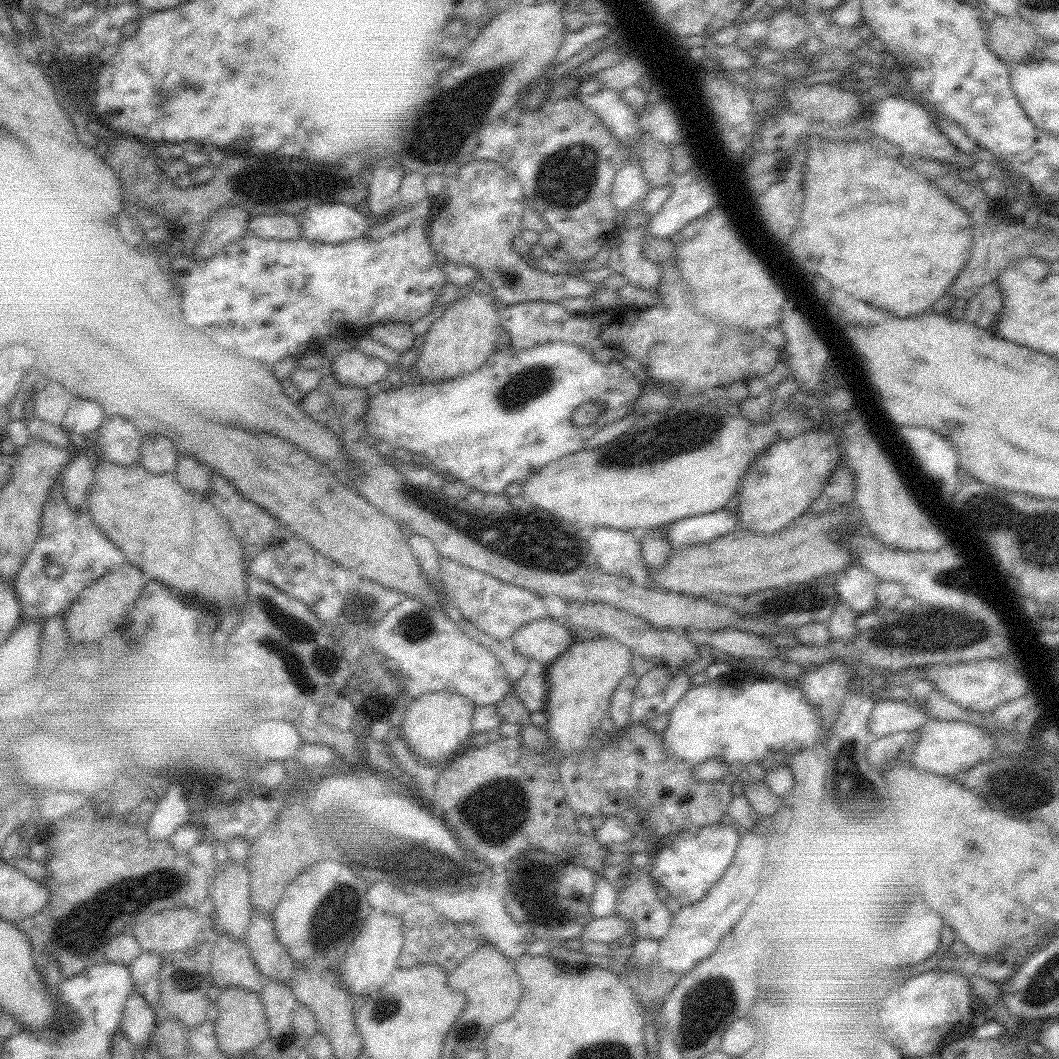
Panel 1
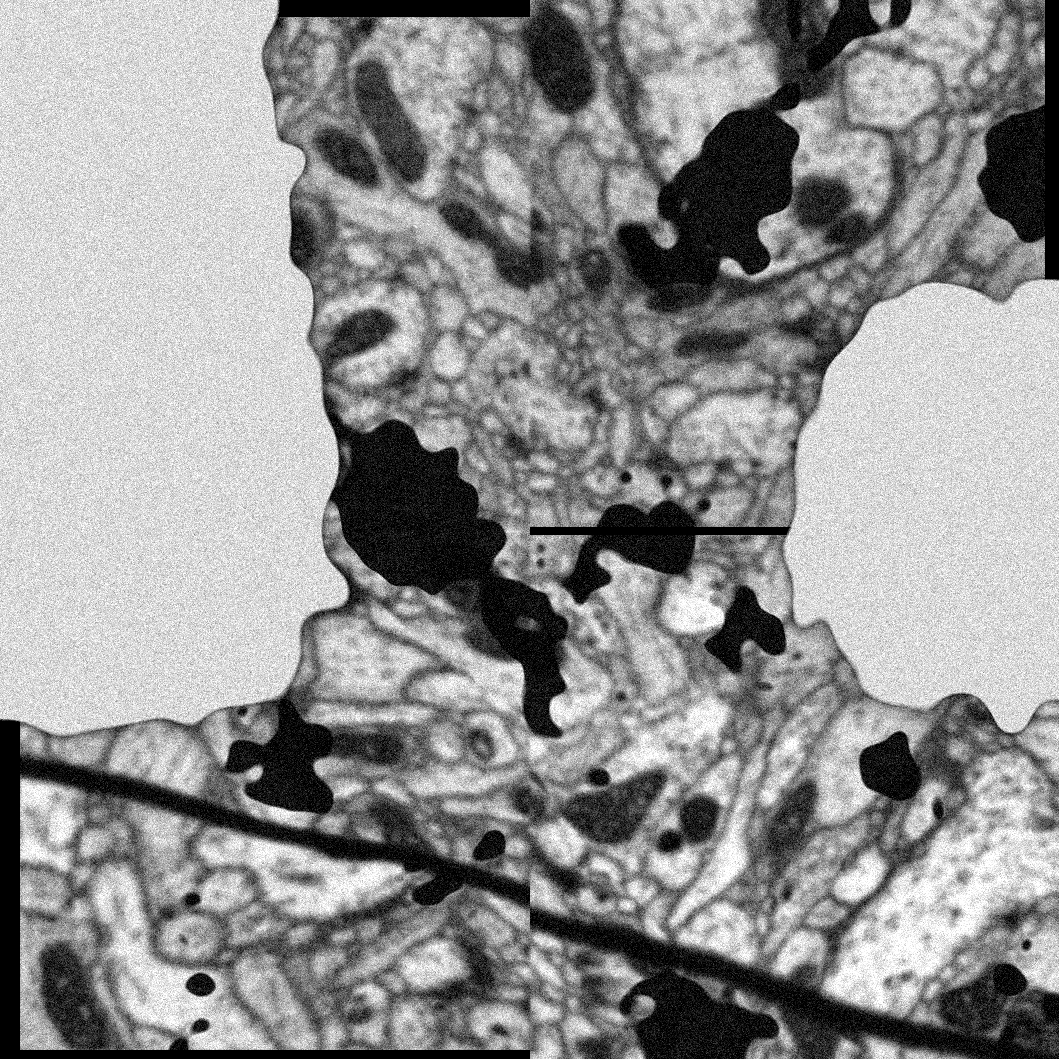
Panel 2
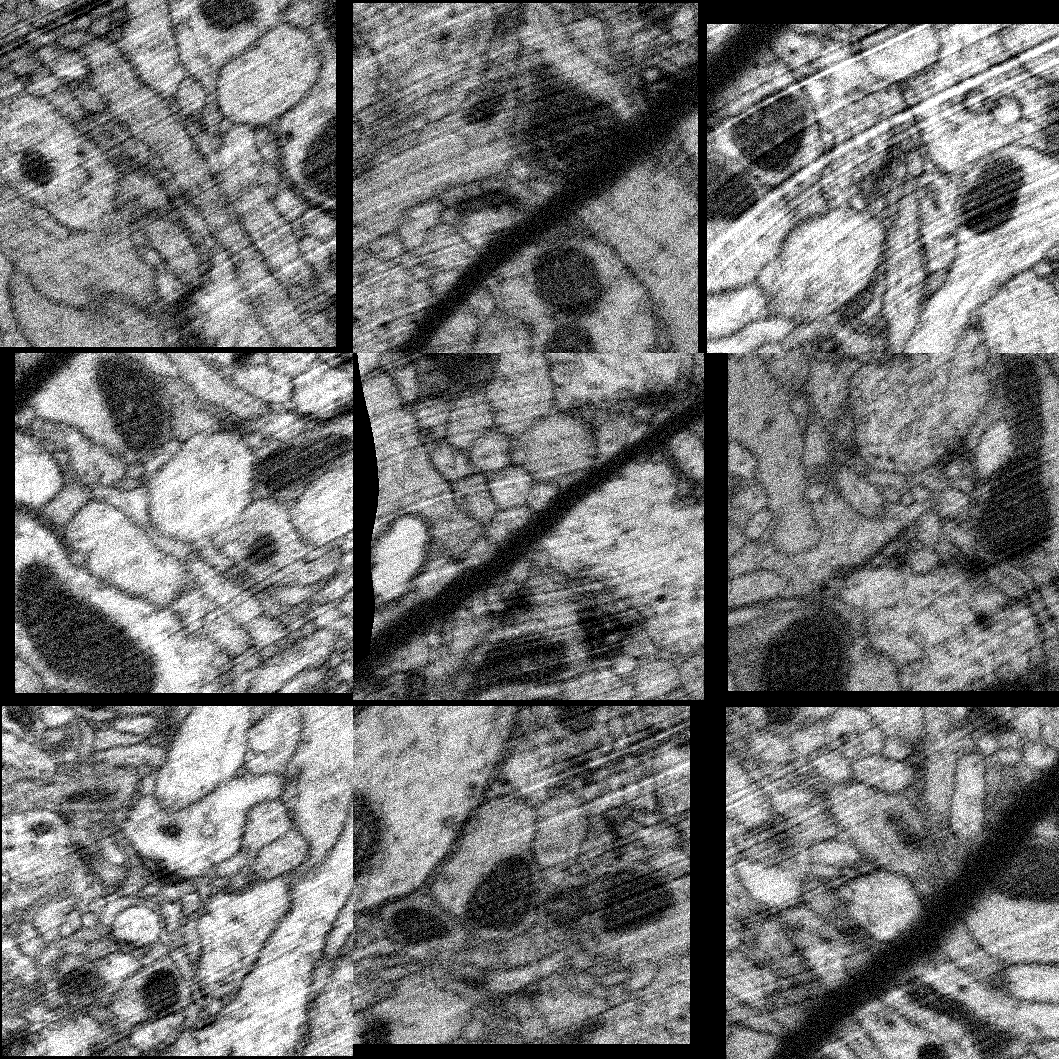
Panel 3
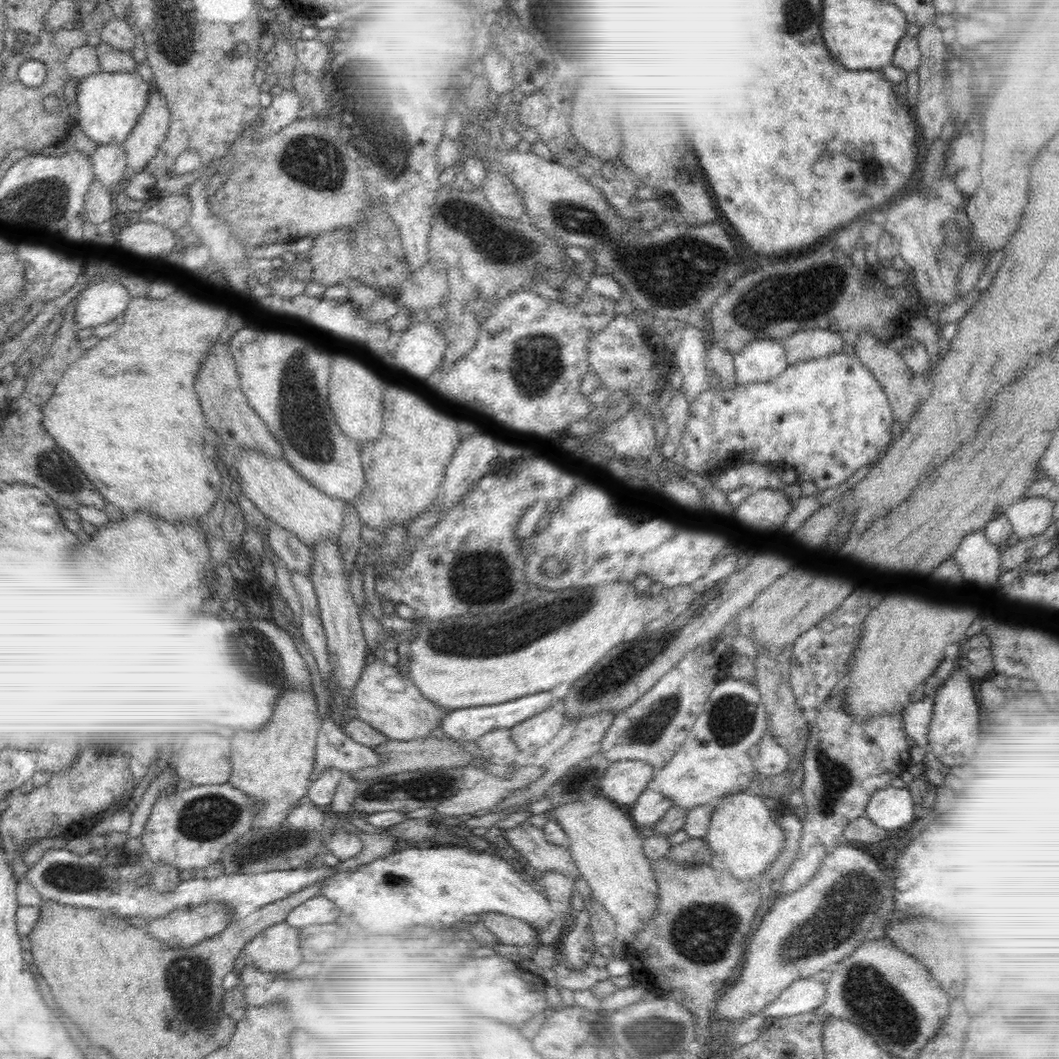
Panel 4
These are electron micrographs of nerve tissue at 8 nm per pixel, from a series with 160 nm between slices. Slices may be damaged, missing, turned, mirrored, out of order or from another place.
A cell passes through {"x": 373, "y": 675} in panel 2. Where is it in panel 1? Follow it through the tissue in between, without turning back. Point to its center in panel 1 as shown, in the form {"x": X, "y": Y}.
{"x": 799, "y": 476}

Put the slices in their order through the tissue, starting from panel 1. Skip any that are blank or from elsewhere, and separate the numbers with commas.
1, 4, 2, 3

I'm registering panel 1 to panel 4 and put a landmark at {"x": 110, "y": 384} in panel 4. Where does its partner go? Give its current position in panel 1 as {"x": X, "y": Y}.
{"x": 886, "y": 207}

